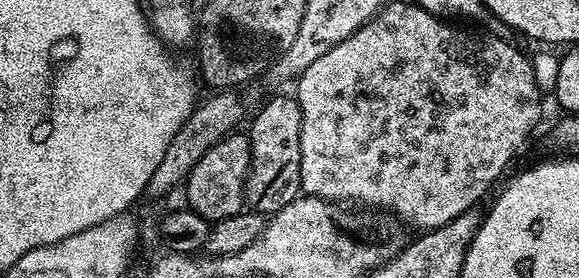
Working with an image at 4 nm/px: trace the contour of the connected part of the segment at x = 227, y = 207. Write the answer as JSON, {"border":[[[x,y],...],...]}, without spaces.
{"border":[[[246,134],[226,135],[213,149],[203,151],[201,161],[193,165],[185,180],[186,206],[208,221],[227,219],[244,210],[247,176],[251,170],[251,140]]]}

